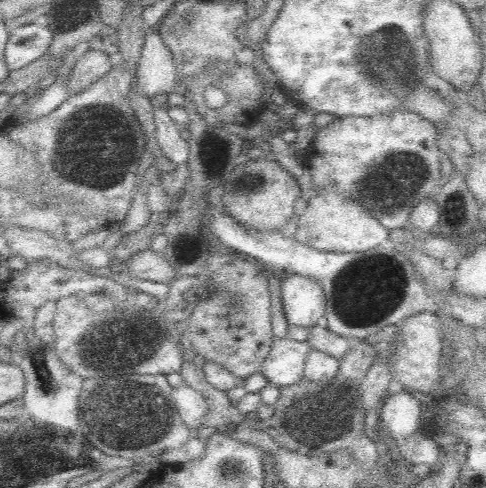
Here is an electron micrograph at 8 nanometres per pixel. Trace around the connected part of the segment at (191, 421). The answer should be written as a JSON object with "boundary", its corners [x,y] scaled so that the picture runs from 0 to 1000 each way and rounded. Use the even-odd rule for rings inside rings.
{"boundary":[[[385,785],[368,789],[352,805],[352,830],[364,838],[364,846],[377,855],[389,879],[401,879],[414,871],[426,846],[426,822],[414,805],[393,797]]]}

